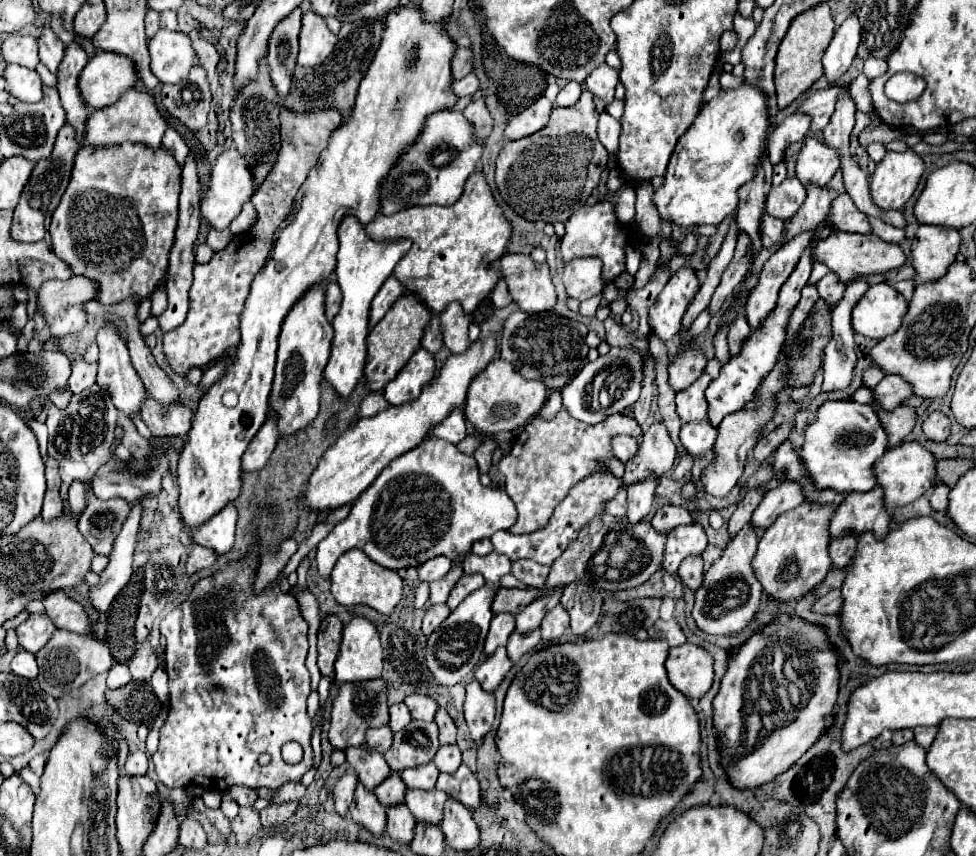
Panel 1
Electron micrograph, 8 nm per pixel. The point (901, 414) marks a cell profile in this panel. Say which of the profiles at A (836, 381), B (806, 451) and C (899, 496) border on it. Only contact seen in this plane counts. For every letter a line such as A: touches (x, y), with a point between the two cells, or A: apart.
A: apart
B: touches (882, 427)
C: touches (896, 445)

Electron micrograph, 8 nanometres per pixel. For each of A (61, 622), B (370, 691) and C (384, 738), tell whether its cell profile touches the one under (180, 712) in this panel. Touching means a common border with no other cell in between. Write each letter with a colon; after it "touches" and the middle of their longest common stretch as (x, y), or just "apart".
A: apart
B: apart
C: apart

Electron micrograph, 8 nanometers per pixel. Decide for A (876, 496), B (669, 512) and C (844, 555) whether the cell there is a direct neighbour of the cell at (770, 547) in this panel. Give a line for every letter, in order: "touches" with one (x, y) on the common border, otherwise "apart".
A: touches (828, 525)
B: apart
C: touches (829, 554)

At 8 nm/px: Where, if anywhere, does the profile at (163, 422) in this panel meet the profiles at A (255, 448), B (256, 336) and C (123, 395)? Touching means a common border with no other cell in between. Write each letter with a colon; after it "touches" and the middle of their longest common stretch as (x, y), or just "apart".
A: apart
B: touches (190, 426)
C: touches (141, 403)

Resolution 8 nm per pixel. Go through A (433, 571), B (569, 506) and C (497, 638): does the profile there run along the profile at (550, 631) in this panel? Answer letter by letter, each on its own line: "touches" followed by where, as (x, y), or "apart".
A: apart
B: apart
C: apart

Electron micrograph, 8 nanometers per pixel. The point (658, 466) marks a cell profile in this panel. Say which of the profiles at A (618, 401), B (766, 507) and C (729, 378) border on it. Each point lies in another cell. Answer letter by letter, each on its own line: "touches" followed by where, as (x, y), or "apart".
A: apart
B: apart
C: apart

